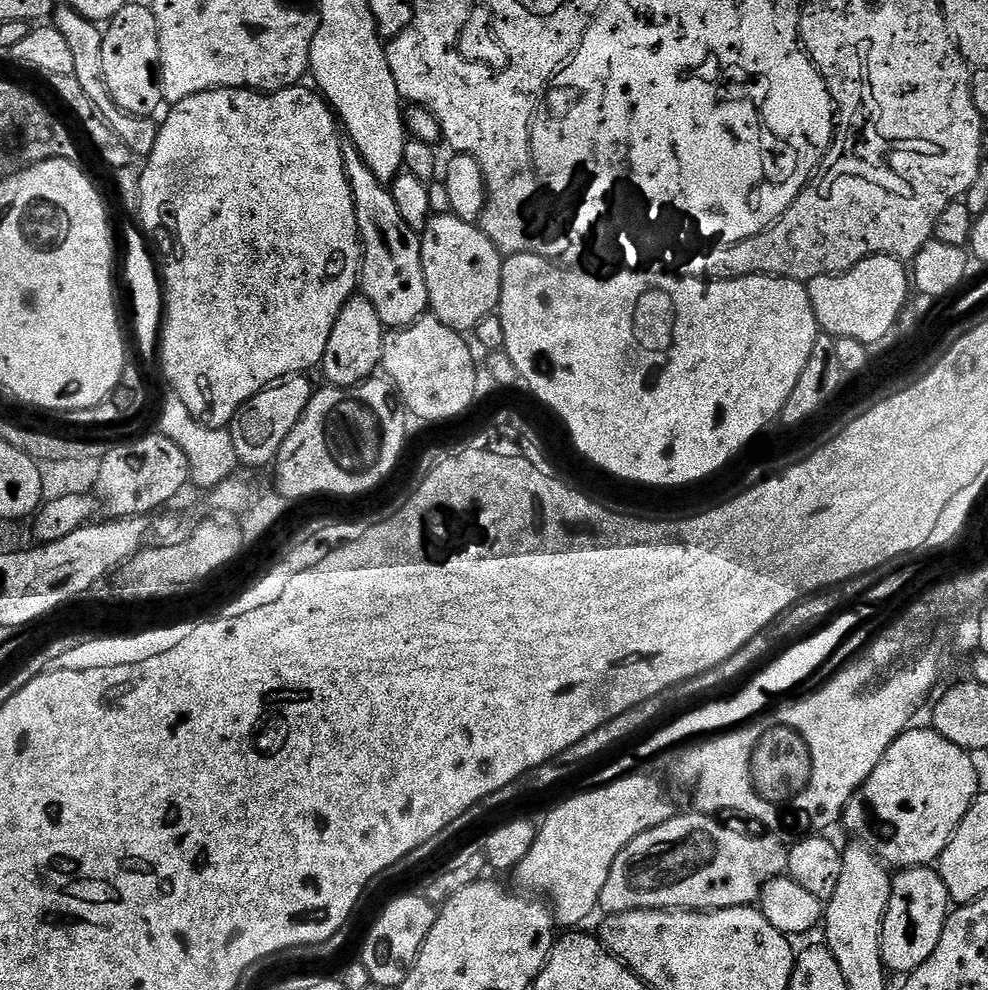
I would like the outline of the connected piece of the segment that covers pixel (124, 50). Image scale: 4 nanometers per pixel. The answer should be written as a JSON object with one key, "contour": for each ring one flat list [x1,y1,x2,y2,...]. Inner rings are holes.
{"contour":[[130,2,114,18,107,21,103,29,104,41,102,50,102,74,106,86,110,90,110,98,122,110,126,110,132,116,155,117,156,111,164,104,164,95,160,89,160,39,158,38,158,22,154,18,151,7,147,3,136,4]]}

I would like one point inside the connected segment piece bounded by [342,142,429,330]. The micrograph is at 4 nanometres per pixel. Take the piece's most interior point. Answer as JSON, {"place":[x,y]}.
{"place":[391,279]}

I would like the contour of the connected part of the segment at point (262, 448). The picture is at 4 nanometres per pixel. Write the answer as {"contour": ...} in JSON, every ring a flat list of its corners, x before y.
{"contour":[[301,374,263,388,236,411,230,431,234,438,236,458,241,465,260,468,263,464,271,465,275,461,282,442,286,442,290,430,298,426,298,418,302,418,306,406,310,406,314,385,308,379,307,375]]}

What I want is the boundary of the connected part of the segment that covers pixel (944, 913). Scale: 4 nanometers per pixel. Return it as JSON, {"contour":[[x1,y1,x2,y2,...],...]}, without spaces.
{"contour":[[935,867,905,868,895,873,888,909,880,935,880,953,889,973,913,972,934,954,938,938,942,938,944,923,950,915,948,891]]}

